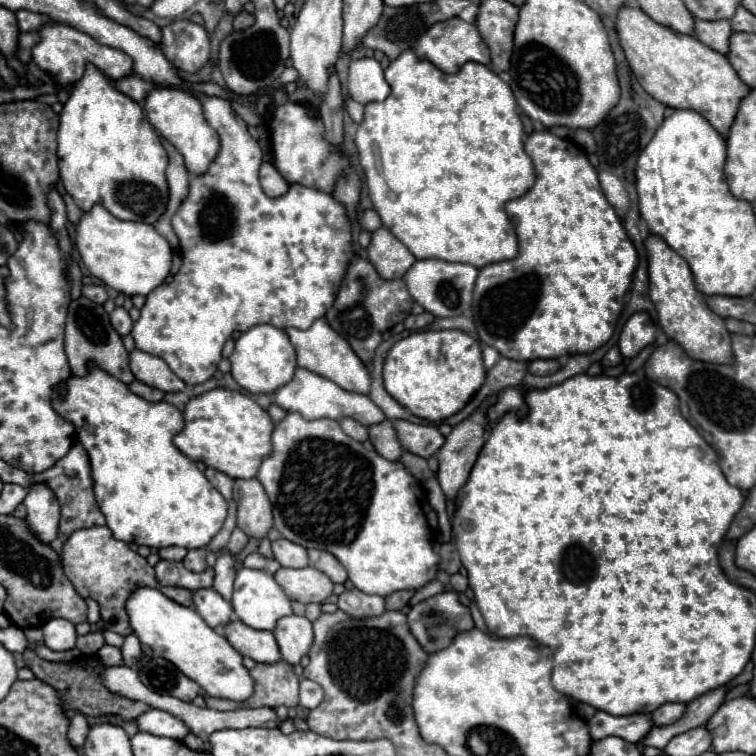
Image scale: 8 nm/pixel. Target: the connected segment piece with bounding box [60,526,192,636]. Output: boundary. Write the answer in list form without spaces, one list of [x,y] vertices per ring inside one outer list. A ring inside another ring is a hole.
[[[92,526],[92,528],[82,528],[82,530],[72,532],[70,538],[64,542],[60,560],[64,566],[66,578],[74,584],[78,594],[92,598],[100,604],[100,614],[102,614],[106,630],[112,630],[120,636],[132,634],[124,604],[128,600],[128,594],[138,586],[154,586],[182,606],[192,604],[192,592],[190,590],[160,586],[154,578],[154,568],[146,562],[146,558],[142,558],[138,552],[130,550],[130,546],[126,542],[114,540],[108,526]]]

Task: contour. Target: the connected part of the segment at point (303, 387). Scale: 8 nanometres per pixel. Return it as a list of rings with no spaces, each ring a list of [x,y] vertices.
[[[296,368],[294,378],[274,392],[272,402],[278,404],[286,412],[302,414],[308,420],[316,420],[316,418],[332,418],[332,420],[354,418],[354,420],[362,422],[364,426],[370,426],[370,424],[382,422],[386,418],[384,412],[380,408],[376,408],[376,404],[366,394],[346,392],[340,386],[336,386],[332,380],[328,380],[320,374],[314,374],[310,370],[304,370],[304,368]]]

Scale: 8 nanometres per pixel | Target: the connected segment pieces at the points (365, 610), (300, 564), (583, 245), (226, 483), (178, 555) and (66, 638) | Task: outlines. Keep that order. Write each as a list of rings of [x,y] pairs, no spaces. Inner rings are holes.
[[[358,588],[344,590],[338,596],[338,608],[354,618],[372,618],[384,614],[384,598],[382,596],[370,596],[360,592]]]
[[[286,538],[274,540],[272,542],[272,552],[274,558],[288,568],[304,568],[308,566],[308,554],[304,550],[304,546],[296,546],[294,542],[288,542]]]
[[[546,130],[542,132],[532,132],[526,140],[526,154],[532,158],[534,168],[536,168],[536,184],[520,198],[510,200],[506,204],[506,212],[510,222],[516,228],[516,236],[518,236],[518,256],[514,260],[506,260],[506,262],[496,262],[496,264],[488,264],[484,268],[480,268],[478,280],[476,280],[476,290],[474,290],[474,300],[472,300],[472,312],[474,312],[474,322],[476,322],[476,330],[482,342],[486,342],[488,346],[496,348],[502,356],[512,358],[512,360],[522,360],[522,362],[530,362],[530,360],[538,360],[538,358],[560,358],[566,354],[588,354],[594,352],[596,348],[600,348],[602,344],[606,344],[610,340],[610,336],[614,334],[616,328],[616,320],[622,312],[624,306],[624,296],[630,288],[632,282],[632,274],[636,270],[638,258],[636,258],[636,250],[634,244],[628,240],[628,234],[620,222],[620,218],[616,216],[616,212],[612,210],[612,206],[608,204],[600,182],[598,182],[598,172],[594,170],[594,166],[588,162],[586,154],[576,148],[572,142],[562,140]]]
[[[206,468],[204,474],[206,474],[206,478],[210,480],[210,484],[212,484],[226,500],[232,498],[232,484],[234,484],[234,480],[232,480],[230,476],[226,476],[226,474],[222,474],[222,472],[214,470],[214,468]]]
[[[168,546],[168,548],[160,548],[158,550],[158,556],[164,558],[164,560],[182,560],[186,556],[186,548],[180,548],[180,546]]]
[[[52,618],[42,626],[44,632],[44,644],[50,650],[62,652],[62,650],[72,650],[76,644],[76,630],[74,624],[64,620],[64,618]]]

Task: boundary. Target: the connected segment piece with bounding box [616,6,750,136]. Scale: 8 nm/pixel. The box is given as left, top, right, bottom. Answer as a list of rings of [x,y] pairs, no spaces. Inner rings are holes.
[[[622,6],[616,18],[616,34],[626,60],[640,86],[658,102],[670,108],[690,108],[700,112],[722,136],[728,134],[740,100],[748,86],[738,78],[724,54],[704,46],[688,34],[654,22],[636,6]]]

